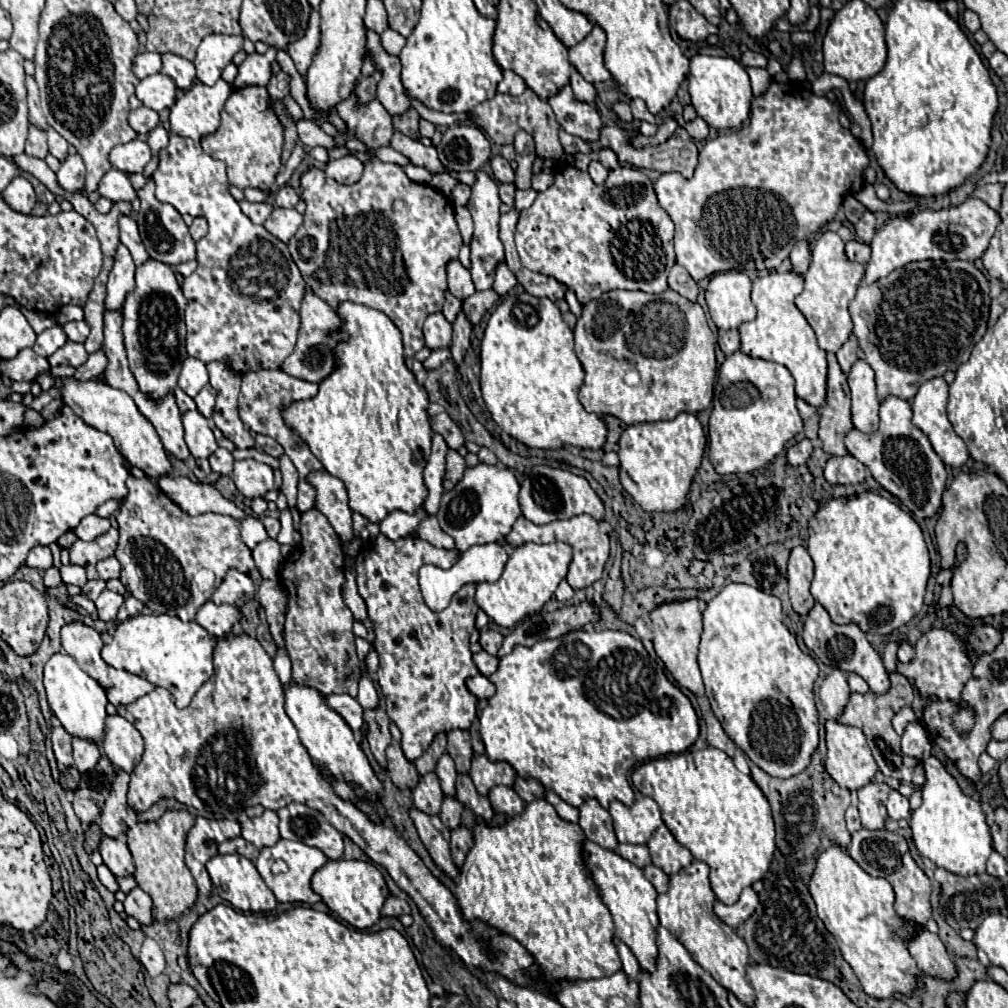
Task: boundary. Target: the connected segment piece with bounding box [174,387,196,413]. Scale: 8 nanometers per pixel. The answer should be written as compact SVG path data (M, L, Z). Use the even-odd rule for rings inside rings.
M176 387L176 389L174 389L174 397L176 397L176 405L178 405L178 409L180 409L182 413L186 413L186 411L190 411L190 409L194 409L194 407L196 407L194 399L192 399L192 397L188 397L180 387Z

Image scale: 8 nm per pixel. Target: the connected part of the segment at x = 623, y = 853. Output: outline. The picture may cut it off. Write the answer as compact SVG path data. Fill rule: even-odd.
M618 845L618 847L616 847L616 853L618 853L620 857L624 857L626 861L634 863L634 865L640 867L640 869L644 869L644 867L648 867L648 865L652 863L646 845Z

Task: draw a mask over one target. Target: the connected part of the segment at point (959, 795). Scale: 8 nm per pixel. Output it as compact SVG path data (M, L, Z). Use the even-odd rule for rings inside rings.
M928 757L924 761L924 769L926 769L926 785L922 787L924 801L916 811L912 811L910 819L912 839L918 853L954 875L968 877L984 873L986 861L994 849L990 829L986 825L986 817L982 813L980 803L962 793L954 777L936 757Z

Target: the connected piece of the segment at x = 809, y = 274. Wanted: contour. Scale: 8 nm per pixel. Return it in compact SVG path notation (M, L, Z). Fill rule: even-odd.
M824 231L812 247L810 269L804 275L804 291L796 297L796 307L802 311L802 315L814 329L818 337L818 345L828 353L830 351L836 353L852 333L848 303L854 299L862 277L864 277L864 267L846 257L844 241L838 237L838 233Z

